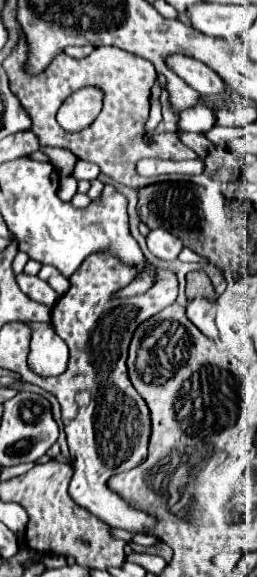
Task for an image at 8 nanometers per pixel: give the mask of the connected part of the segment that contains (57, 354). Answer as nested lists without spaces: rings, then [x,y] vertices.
[[[27,323],[31,329],[29,367],[39,375],[61,375],[67,367],[67,345],[49,323]]]

